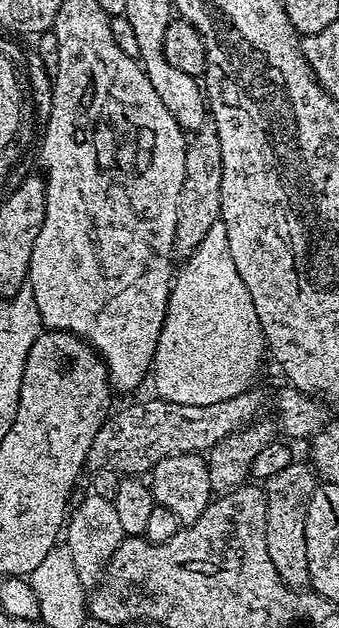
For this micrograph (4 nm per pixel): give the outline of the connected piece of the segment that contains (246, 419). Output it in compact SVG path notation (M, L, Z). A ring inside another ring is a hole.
M257 391L240 393L235 395L235 399L211 403L207 407L152 400L133 405L122 413L114 412L105 420L89 448L87 465L90 470L109 469L118 475L141 475L139 473L148 474L165 457L176 457L179 453L208 454L232 433L254 424L256 417L253 416L261 405Z

